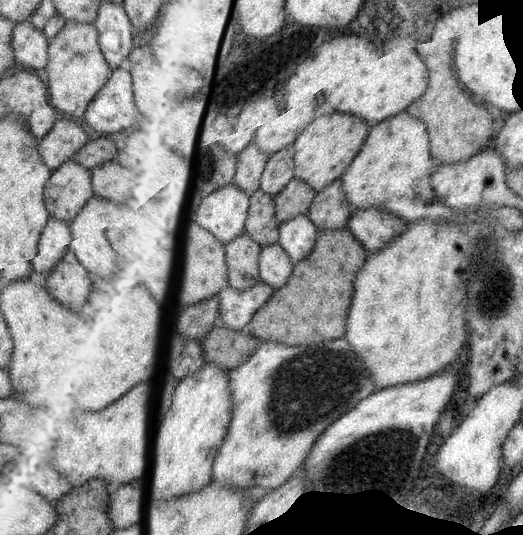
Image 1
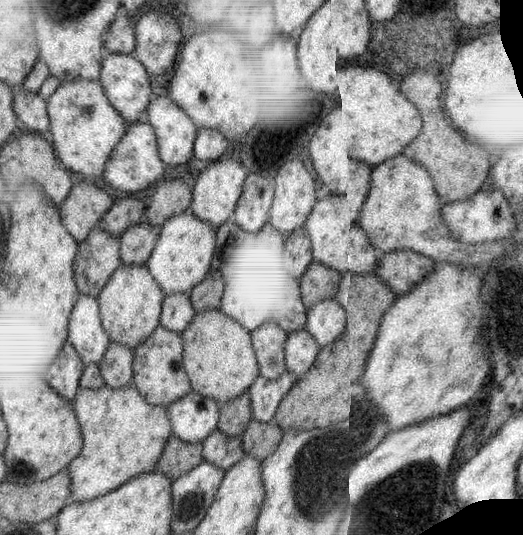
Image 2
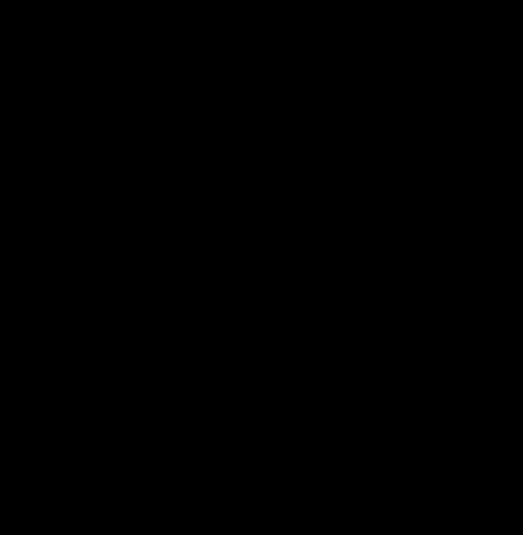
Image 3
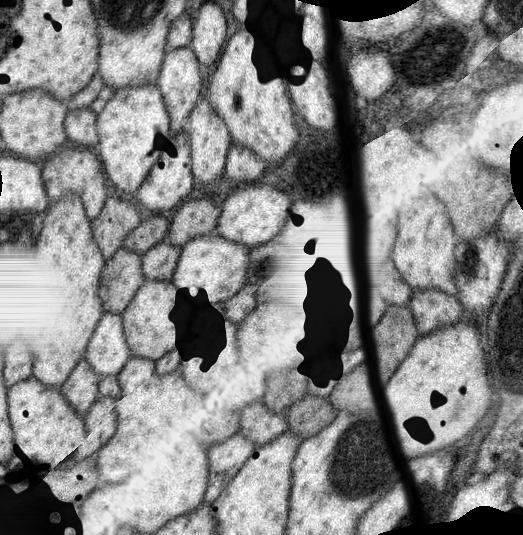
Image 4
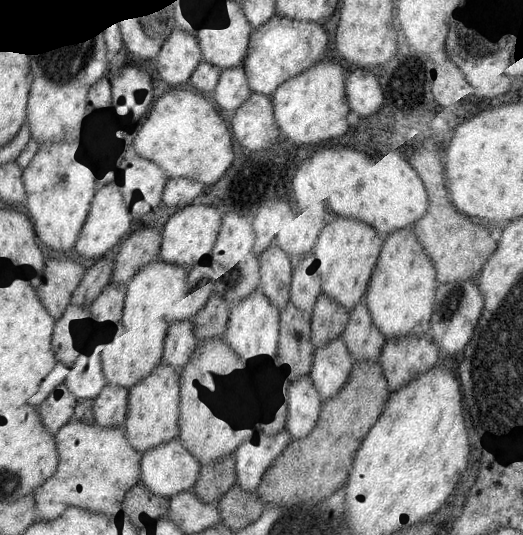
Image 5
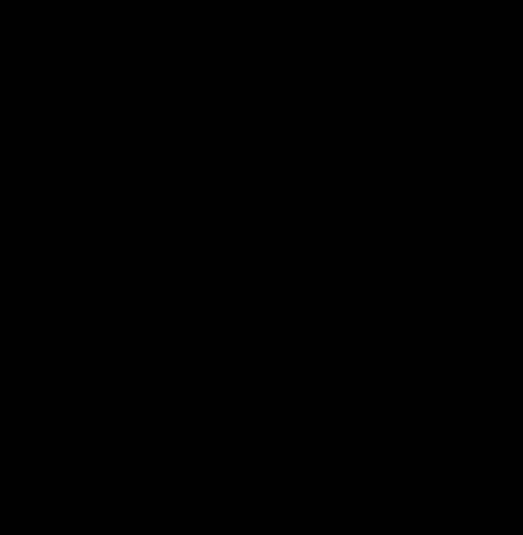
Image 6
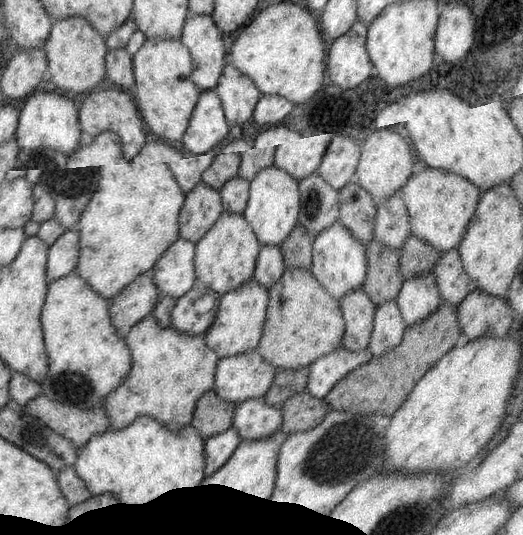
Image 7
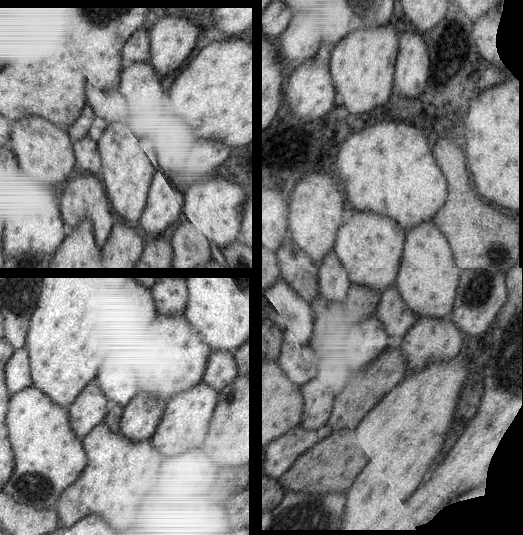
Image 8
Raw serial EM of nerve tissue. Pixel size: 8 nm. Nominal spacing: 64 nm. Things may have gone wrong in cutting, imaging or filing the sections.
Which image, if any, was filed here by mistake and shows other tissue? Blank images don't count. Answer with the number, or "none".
none

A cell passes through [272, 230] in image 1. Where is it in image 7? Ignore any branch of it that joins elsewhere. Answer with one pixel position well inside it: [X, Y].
[384, 276]

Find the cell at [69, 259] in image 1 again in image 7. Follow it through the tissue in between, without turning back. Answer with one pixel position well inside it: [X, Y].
[134, 303]

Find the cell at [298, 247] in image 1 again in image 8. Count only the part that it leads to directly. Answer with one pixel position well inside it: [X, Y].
[366, 341]

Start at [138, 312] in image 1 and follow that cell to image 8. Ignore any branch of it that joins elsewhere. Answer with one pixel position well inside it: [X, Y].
[119, 472]

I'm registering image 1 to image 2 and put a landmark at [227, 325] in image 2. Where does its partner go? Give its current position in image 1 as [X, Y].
[202, 240]

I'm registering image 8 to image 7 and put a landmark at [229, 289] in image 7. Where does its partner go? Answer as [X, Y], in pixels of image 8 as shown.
[175, 387]

